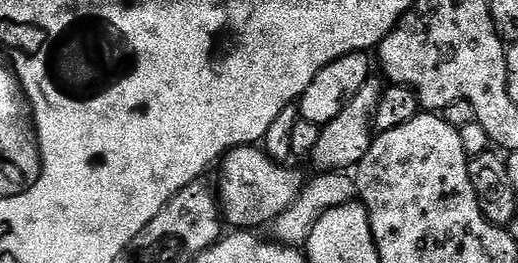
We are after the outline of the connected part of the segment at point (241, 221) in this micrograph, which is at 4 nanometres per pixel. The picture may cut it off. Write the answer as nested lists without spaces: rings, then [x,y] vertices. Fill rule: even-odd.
[[[246,146],[243,148],[232,148],[225,153],[219,161],[221,173],[215,179],[215,191],[219,197],[219,203],[223,213],[223,220],[226,225],[237,230],[261,230],[261,227],[272,225],[281,214],[293,202],[306,186],[306,177],[301,177],[290,165],[285,162],[278,162],[271,159],[260,147]]]

